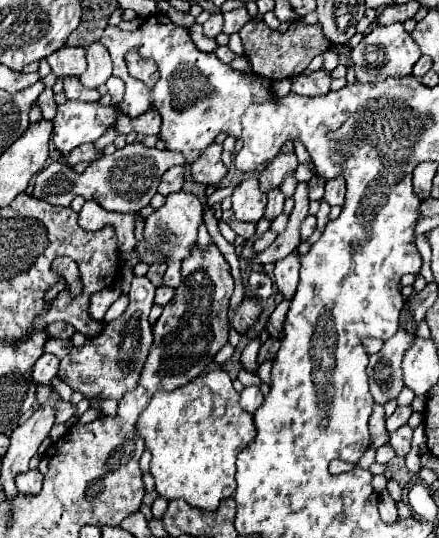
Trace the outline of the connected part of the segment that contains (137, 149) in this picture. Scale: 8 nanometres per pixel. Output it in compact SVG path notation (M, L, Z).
M133 142L115 150L111 156L103 154L83 172L75 172L71 166L61 164L61 160L51 162L37 174L33 196L57 206L69 206L75 196L83 196L85 200L95 200L111 212L137 212L147 206L151 196L157 192L161 174L175 164L185 164L185 158L179 152L147 148L141 142Z

